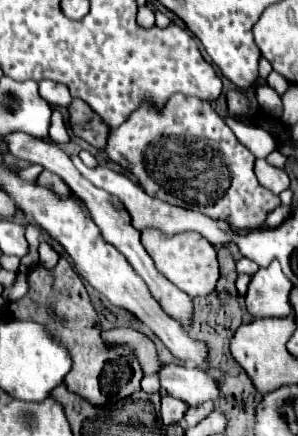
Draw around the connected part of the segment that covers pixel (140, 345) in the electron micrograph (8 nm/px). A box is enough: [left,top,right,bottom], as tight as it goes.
[102,328,162,374]

